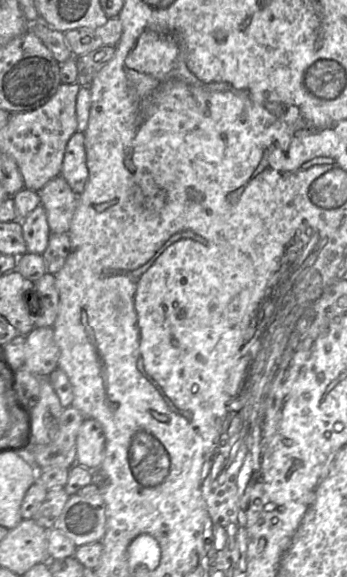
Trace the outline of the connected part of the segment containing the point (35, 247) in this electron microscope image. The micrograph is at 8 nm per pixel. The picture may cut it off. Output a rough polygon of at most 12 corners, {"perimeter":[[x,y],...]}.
{"perimeter":[[43,206],[21,222],[26,251],[42,254],[51,234]]}

